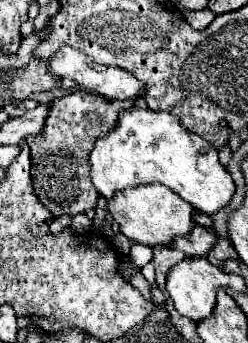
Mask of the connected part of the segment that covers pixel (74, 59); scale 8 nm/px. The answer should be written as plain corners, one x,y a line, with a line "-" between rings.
62,47
52,59
50,59
50,71
60,75
60,77
68,77
68,79
74,79
80,87
92,91
92,93
98,93
106,99
118,99
118,101
124,101
124,99
136,99
136,97
142,97
146,93
144,89
144,83
140,83
136,77
132,77
132,73
124,71
124,69
116,69
116,67
106,67
106,65
98,65
94,61
90,61
88,55
84,55
82,51
76,51
72,47

